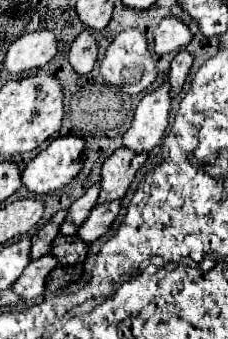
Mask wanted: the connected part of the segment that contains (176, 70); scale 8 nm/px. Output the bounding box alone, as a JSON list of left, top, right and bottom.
[169,51,193,97]

